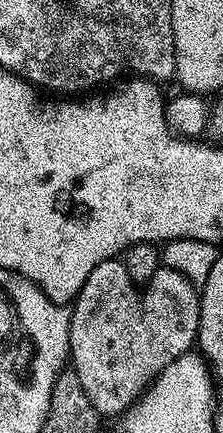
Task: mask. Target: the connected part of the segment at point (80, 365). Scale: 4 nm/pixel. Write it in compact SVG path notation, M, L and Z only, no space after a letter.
M118 258L103 259L101 265L97 265L97 269L93 269L89 273L85 285L81 285L79 294L75 296L69 310L71 313L71 324L69 325L69 345L71 346L69 363L81 381L81 389L85 389L85 397L89 397L89 401L93 401L93 409L97 409L100 417L107 417L107 415L122 416L123 412L128 411L137 402L139 396L150 387L151 382L167 366L173 361L177 361L177 357L188 354L196 346L199 337L199 291L196 284L191 283L185 277L181 277L181 273L177 273L165 266L160 266L159 271L153 273L151 280L140 290L137 284L129 277L126 262L120 261Z

